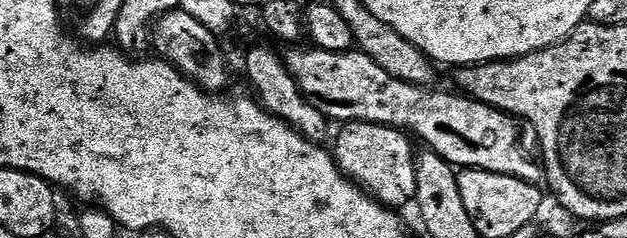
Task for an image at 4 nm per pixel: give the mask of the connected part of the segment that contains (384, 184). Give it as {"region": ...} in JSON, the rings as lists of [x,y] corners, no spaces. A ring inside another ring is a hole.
{"region":[[[344,122],[338,129],[333,157],[344,175],[362,186],[382,206],[400,208],[399,206],[412,205],[415,202],[417,149],[415,150],[416,143],[404,131],[376,122]]]}

